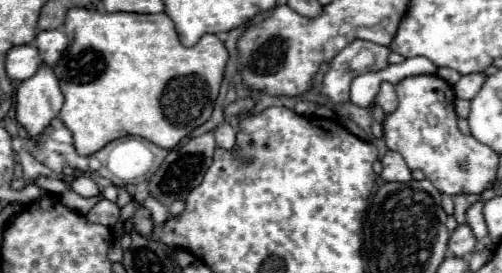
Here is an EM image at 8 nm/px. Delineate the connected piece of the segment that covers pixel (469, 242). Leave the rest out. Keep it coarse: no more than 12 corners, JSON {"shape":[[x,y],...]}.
{"shape":[[457,225],[449,237],[449,251],[465,257],[475,249],[475,235]]}

